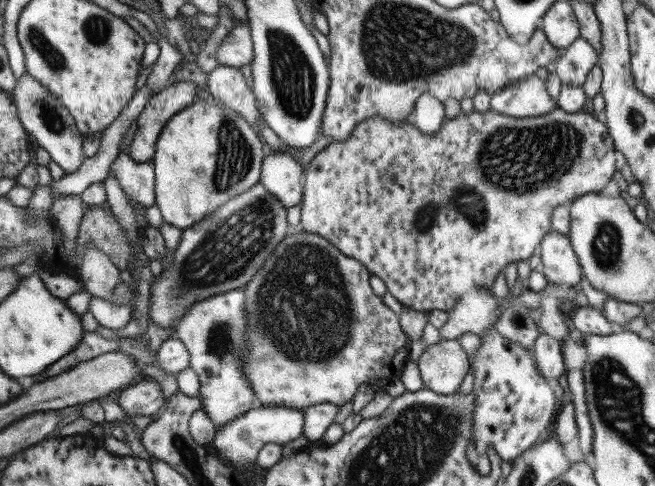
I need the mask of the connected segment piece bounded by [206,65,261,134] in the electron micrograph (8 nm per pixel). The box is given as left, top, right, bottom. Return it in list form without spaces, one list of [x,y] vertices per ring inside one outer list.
[[[217,65],[208,72],[206,81],[209,96],[237,111],[254,131],[259,130],[259,109],[255,105],[252,90],[247,87],[238,67]]]

